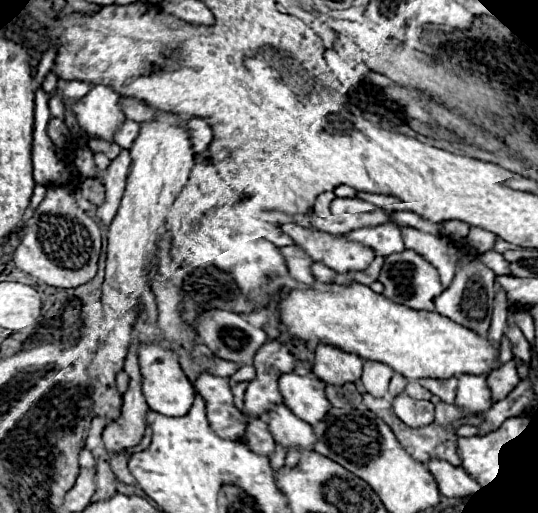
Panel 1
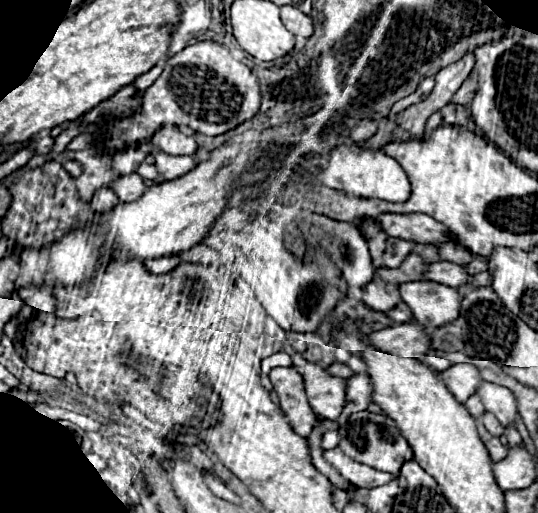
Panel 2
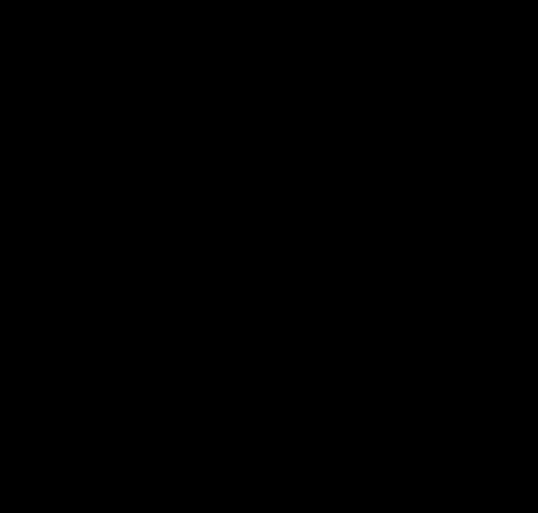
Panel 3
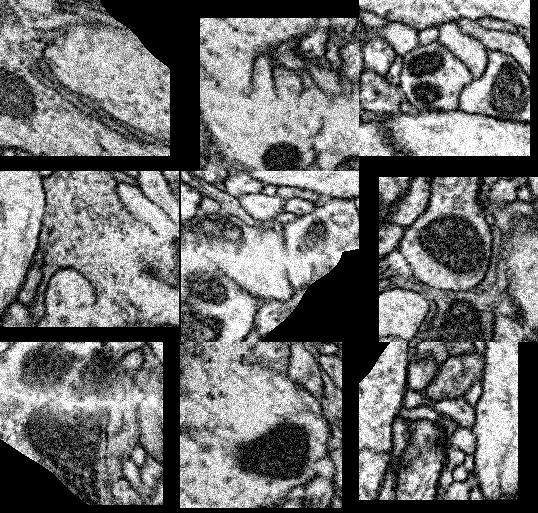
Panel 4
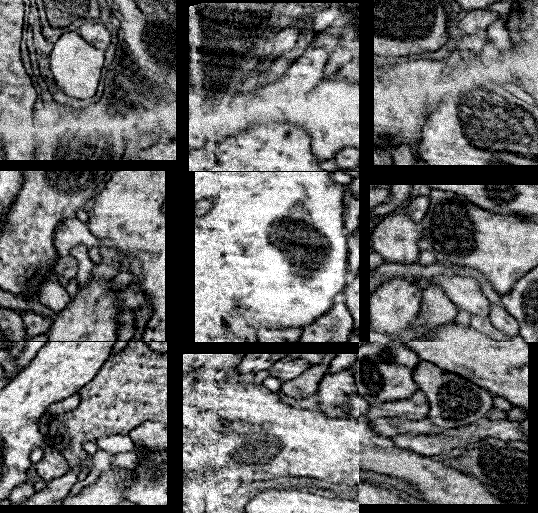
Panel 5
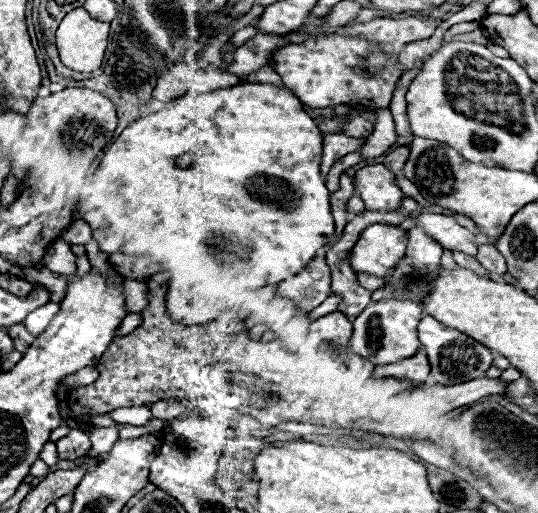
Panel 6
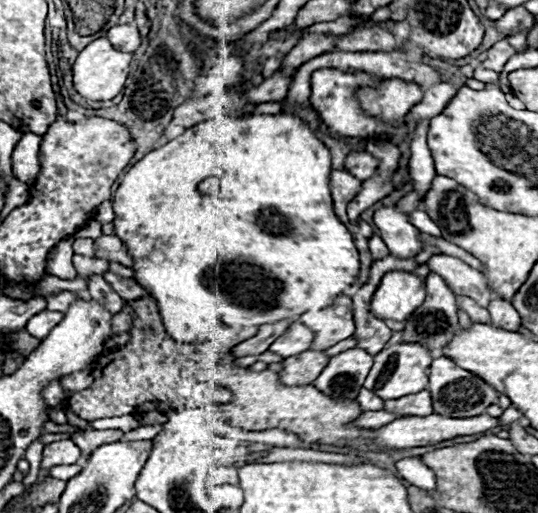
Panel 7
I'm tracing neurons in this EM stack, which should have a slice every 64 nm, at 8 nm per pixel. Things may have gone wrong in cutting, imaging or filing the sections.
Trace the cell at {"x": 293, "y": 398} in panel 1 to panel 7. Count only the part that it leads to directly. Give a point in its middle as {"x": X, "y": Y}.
{"x": 404, "y": 239}

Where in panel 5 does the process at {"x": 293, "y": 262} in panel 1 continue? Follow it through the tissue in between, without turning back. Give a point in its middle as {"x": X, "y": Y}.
{"x": 329, "y": 335}

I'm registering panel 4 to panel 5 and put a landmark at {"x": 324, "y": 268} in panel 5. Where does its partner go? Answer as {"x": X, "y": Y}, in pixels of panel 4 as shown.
{"x": 303, "y": 453}

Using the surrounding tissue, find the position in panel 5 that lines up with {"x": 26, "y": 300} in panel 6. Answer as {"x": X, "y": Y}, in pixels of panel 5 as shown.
{"x": 17, "y": 335}

